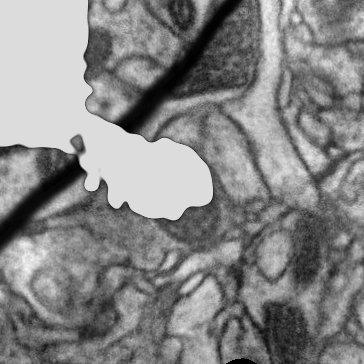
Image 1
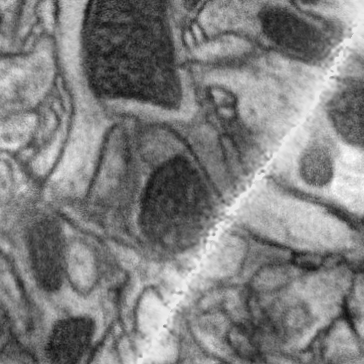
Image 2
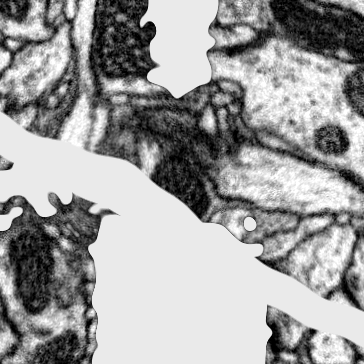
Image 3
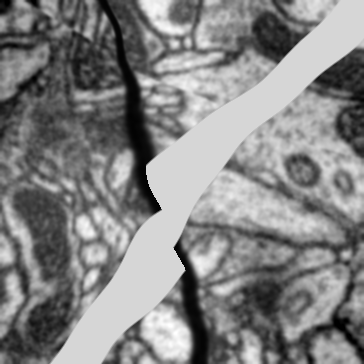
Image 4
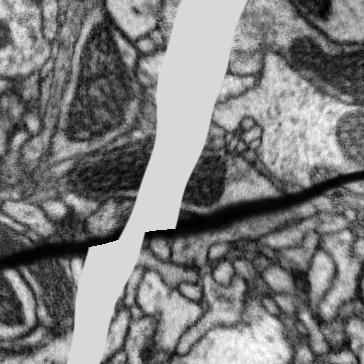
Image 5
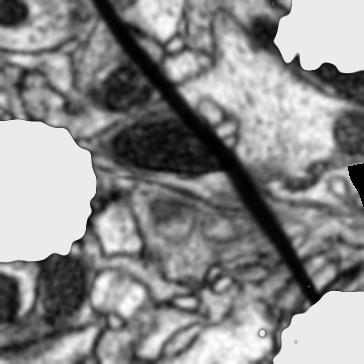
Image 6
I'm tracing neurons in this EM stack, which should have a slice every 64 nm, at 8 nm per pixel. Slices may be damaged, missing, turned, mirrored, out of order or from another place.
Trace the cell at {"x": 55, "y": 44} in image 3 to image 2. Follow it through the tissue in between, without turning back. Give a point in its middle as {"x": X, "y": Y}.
{"x": 26, "y": 79}

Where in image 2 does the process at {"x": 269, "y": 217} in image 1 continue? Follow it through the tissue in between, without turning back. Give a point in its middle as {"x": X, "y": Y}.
{"x": 71, "y": 211}

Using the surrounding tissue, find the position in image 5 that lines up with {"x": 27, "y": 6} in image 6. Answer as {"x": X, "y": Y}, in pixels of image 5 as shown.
{"x": 8, "y": 23}

